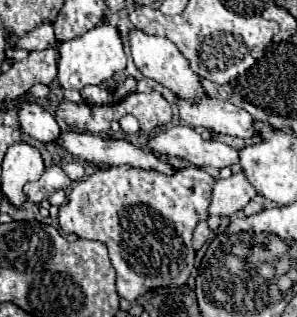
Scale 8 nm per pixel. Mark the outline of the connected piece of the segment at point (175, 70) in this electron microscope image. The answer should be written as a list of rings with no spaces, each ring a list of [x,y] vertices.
[[[130,29],[130,33],[128,33],[128,45],[130,45],[132,59],[134,59],[136,67],[146,77],[158,81],[160,85],[164,85],[172,93],[176,93],[180,97],[186,97],[190,101],[198,101],[204,95],[204,91],[200,87],[200,77],[190,69],[188,61],[184,59],[184,55],[178,51],[178,47],[170,39],[158,37],[158,35],[148,35],[148,33],[142,33],[140,29]]]

